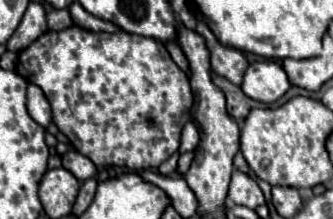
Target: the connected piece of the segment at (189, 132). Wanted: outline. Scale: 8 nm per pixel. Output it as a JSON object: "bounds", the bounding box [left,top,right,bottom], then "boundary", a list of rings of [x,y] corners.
{"bounds":[180,121,198,153],"boundary":[[[194,121],[186,123],[182,129],[182,143],[180,143],[180,153],[192,151],[194,149],[194,139],[198,139],[198,125]]]}

